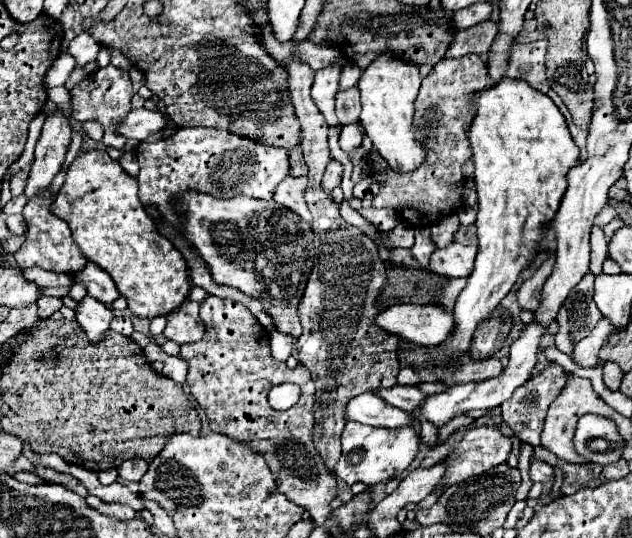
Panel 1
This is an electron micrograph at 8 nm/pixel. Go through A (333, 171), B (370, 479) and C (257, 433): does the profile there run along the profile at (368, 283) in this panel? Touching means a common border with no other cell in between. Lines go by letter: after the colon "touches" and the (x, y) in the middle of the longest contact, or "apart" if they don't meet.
A: touches (323, 176)
B: touches (341, 448)
C: touches (313, 421)

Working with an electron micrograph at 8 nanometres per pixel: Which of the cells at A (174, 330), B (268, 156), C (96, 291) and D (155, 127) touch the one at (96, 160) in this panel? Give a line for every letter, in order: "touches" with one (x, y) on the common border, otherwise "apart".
A: touches (177, 308)
B: touches (138, 195)
C: touches (107, 273)
D: apart

